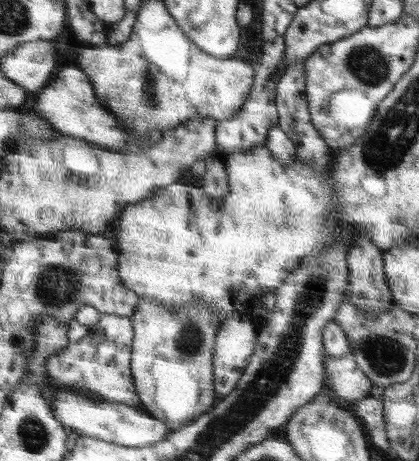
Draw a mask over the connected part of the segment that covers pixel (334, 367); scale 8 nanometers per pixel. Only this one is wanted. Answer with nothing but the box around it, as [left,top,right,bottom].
[323,354,379,402]

